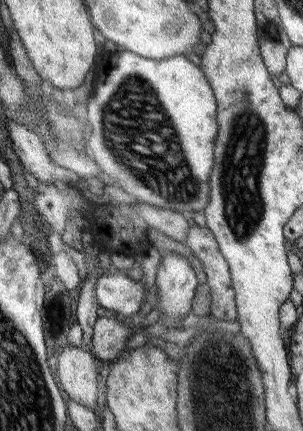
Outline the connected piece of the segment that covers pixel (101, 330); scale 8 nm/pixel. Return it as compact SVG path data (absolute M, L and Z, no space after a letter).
M119 317L97 318L93 327L93 339L91 339L93 354L104 363L113 361L127 345L132 330L131 326L125 324Z

